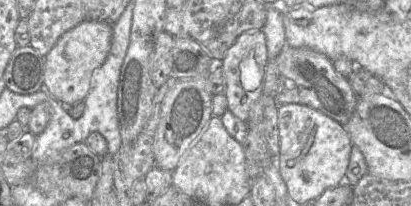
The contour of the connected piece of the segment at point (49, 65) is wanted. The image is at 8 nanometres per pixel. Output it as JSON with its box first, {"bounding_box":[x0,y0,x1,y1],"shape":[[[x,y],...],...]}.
{"bounding_box":[44,21,112,106],"shape":[[[84,21],[59,38],[44,57],[44,89],[51,97],[69,106],[85,100],[93,72],[104,63],[109,53],[112,25],[100,21]]]}

